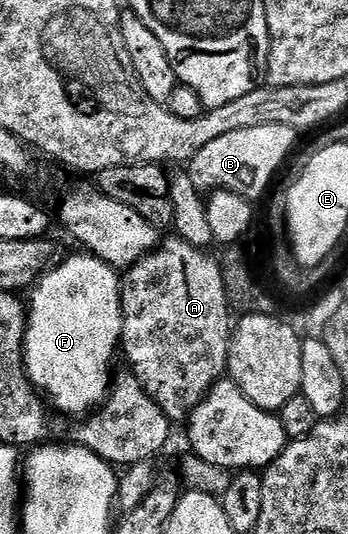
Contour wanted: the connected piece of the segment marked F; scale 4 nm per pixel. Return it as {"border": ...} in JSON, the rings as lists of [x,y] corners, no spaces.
{"border":[[[72,254],[64,263],[53,265],[31,287],[32,303],[26,306],[24,327],[24,371],[28,380],[45,399],[50,400],[64,414],[87,416],[107,399],[112,379],[112,361],[122,346],[124,337],[124,313],[120,303],[122,278],[112,267],[95,254]]]}

